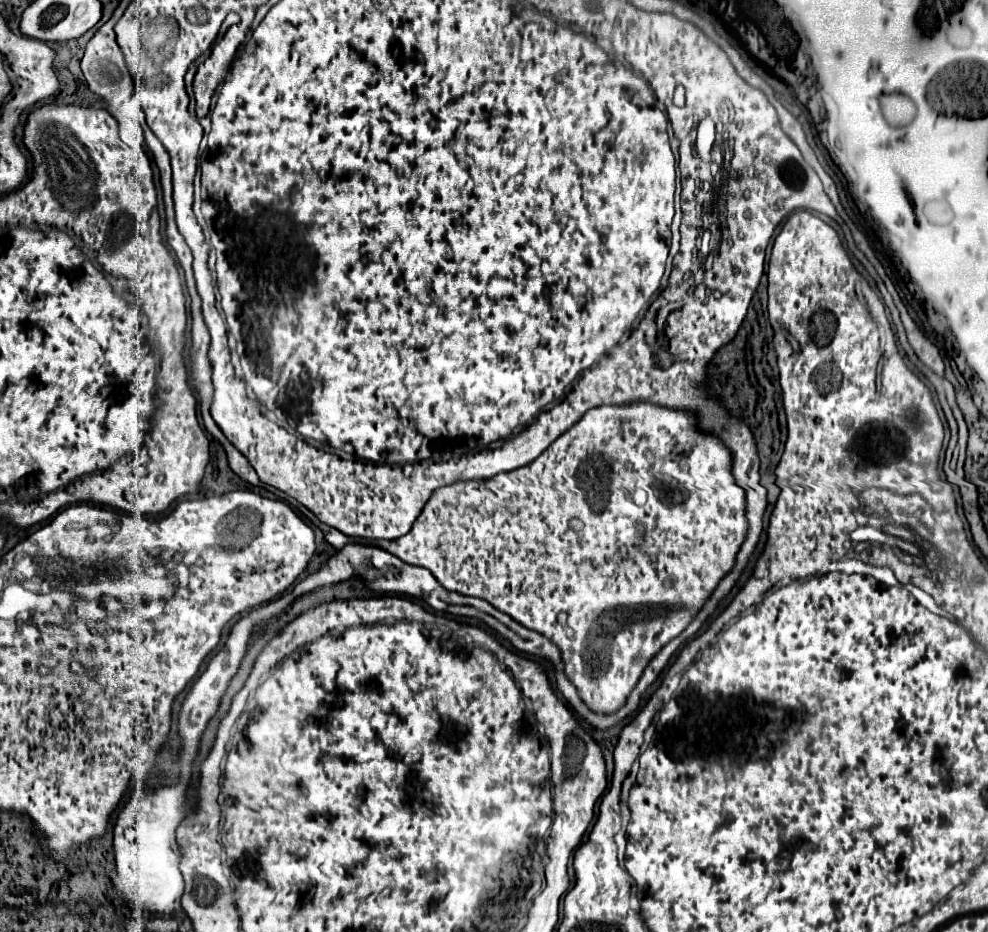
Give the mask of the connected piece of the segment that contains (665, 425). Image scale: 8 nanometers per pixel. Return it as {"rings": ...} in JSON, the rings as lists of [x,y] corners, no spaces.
{"rings":[[[648,401],[628,405],[602,405],[588,409],[578,423],[574,423],[566,433],[562,433],[530,465],[524,465],[516,471],[500,473],[490,481],[458,481],[452,487],[436,489],[420,517],[414,521],[410,533],[396,541],[376,541],[376,547],[386,549],[388,553],[400,557],[404,563],[426,567],[444,589],[484,599],[498,611],[510,615],[526,629],[532,629],[550,639],[560,649],[564,673],[576,687],[578,697],[588,705],[590,711],[598,715],[610,715],[626,705],[628,695],[638,685],[638,679],[642,677],[650,661],[660,653],[664,645],[668,645],[668,641],[678,637],[692,623],[692,619],[700,613],[708,597],[712,597],[712,593],[720,585],[722,577],[728,575],[736,565],[736,555],[748,535],[748,519],[744,491],[736,485],[732,465],[734,457],[730,449],[718,435],[704,433],[700,429],[700,419],[694,411],[668,409]]]}

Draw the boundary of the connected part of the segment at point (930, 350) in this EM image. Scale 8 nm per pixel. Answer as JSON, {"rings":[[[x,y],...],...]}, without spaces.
{"rings":[[[900,309],[900,319],[904,323],[904,329],[906,329],[906,335],[908,335],[908,343],[910,347],[914,349],[914,353],[918,355],[918,359],[930,367],[936,375],[944,377],[944,361],[940,357],[940,351],[936,345],[932,345],[924,335],[922,331],[916,327],[916,323],[912,321],[912,317],[906,313],[906,309]]]}

